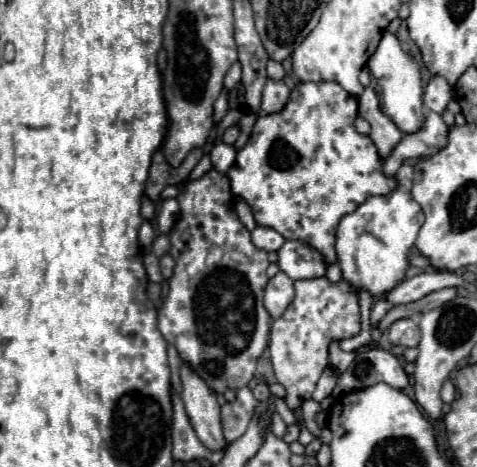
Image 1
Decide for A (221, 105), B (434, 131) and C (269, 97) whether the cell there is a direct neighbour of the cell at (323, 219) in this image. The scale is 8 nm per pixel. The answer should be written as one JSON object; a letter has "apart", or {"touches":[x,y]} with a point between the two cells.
{"A":"apart","B":{"touches":[385,174]},"C":{"touches":[281,110]}}

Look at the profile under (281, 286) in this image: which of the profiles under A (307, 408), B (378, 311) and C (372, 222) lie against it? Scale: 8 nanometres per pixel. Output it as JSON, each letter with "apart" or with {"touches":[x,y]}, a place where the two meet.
{"A":"apart","B":"apart","C":"apart"}

